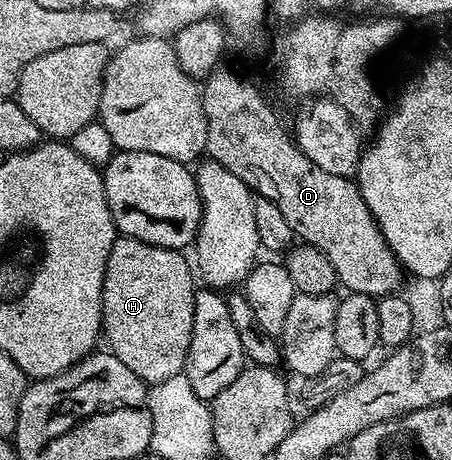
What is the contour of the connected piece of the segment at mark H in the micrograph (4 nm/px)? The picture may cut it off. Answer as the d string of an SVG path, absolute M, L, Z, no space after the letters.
M117 236L106 260L106 276L102 282L102 338L108 341L110 353L122 360L122 364L126 364L126 368L130 368L130 372L145 384L178 376L188 365L198 282L193 267L190 262L188 267L184 257L179 250L158 248L137 238Z

